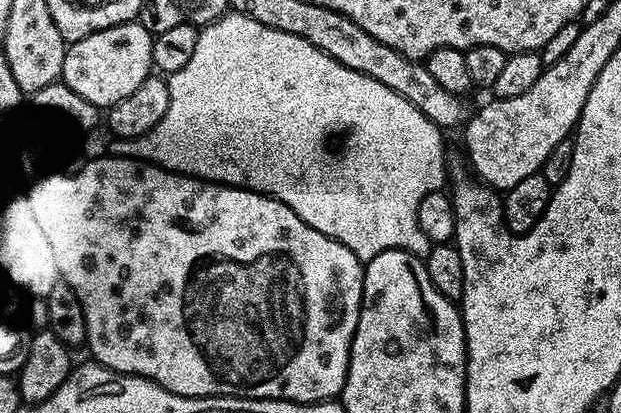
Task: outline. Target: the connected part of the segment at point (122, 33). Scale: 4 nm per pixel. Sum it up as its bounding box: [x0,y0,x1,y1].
[60,20,153,107]

